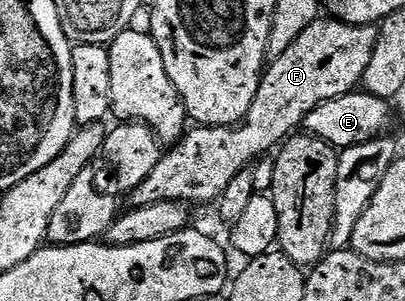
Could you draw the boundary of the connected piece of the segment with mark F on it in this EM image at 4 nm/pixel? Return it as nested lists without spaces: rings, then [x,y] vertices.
[[[334,17],[316,19],[313,25],[309,25],[309,29],[305,29],[305,33],[301,33],[301,37],[297,37],[297,41],[293,41],[293,45],[289,45],[289,49],[285,49],[285,53],[281,53],[281,57],[270,60],[269,66],[264,70],[257,97],[243,121],[234,127],[196,126],[188,130],[179,143],[168,150],[171,152],[168,155],[166,152],[160,158],[157,169],[153,169],[153,173],[149,173],[149,177],[145,177],[145,181],[141,181],[141,185],[130,192],[130,206],[136,208],[158,203],[214,204],[223,196],[225,189],[229,189],[229,181],[233,181],[237,173],[248,170],[256,160],[274,152],[280,144],[296,134],[302,128],[305,117],[313,113],[313,109],[317,109],[325,101],[333,101],[333,97],[341,97],[356,90],[362,84],[363,74],[365,69],[369,69],[378,36],[379,29],[375,25],[355,27],[352,23],[342,23]]]

